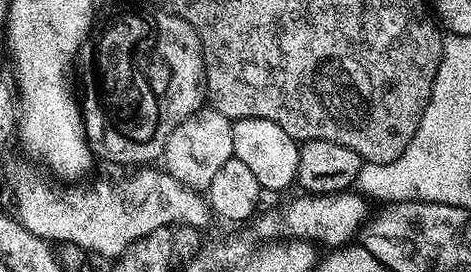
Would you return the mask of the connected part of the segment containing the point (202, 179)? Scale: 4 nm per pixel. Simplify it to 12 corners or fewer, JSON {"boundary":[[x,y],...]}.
{"boundary":[[212,107],[168,136],[164,172],[198,191],[233,157],[229,118]]}

